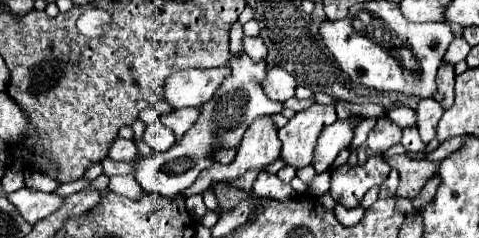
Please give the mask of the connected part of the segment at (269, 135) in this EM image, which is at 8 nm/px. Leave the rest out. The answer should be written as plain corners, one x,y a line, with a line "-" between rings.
261,116
261,120
255,120
255,122
247,128
247,132
245,132
245,136
243,136
243,140
241,140
241,146
239,146
239,152
237,152
233,164
229,164
229,166
213,164
213,166
209,166
209,168
205,168
205,172
201,172
201,176
197,176
195,184
193,184
191,188
187,188
181,196
183,196
183,198
189,198
189,196
195,196
195,194
203,194
213,182
235,180
235,178
243,176
247,170
251,170
251,168
263,170
267,164
271,164
271,162
275,162
275,160
279,158
279,150
281,150
281,142
279,142
279,138
277,138
277,126
275,126
275,122
271,120
271,116

